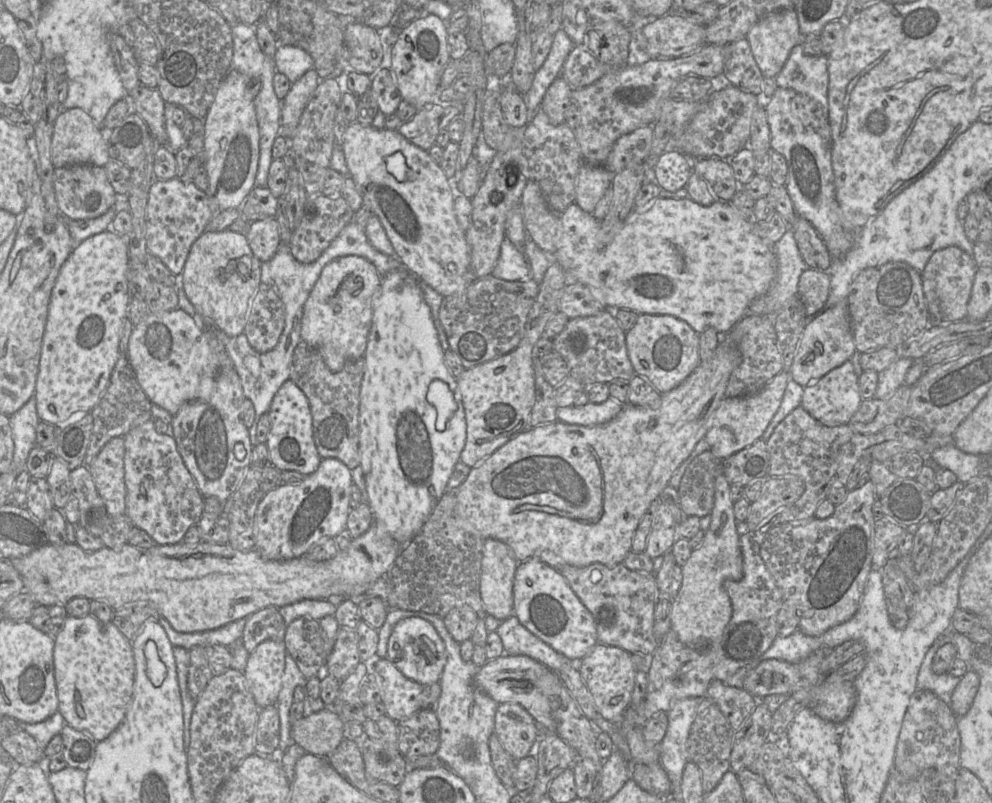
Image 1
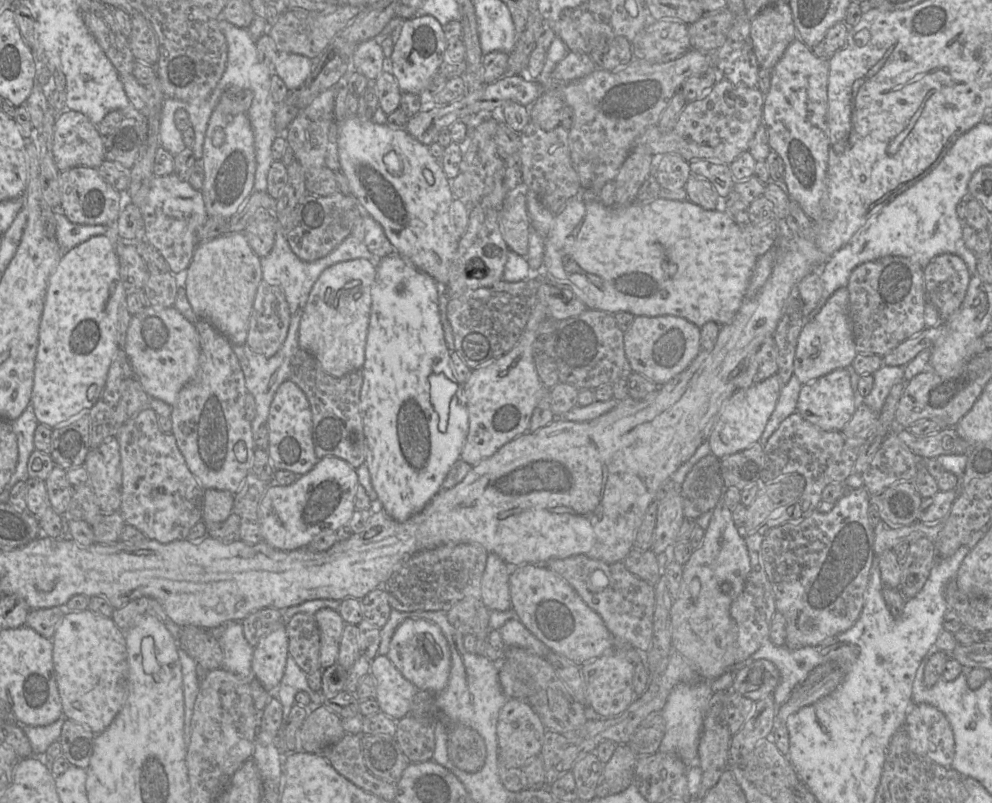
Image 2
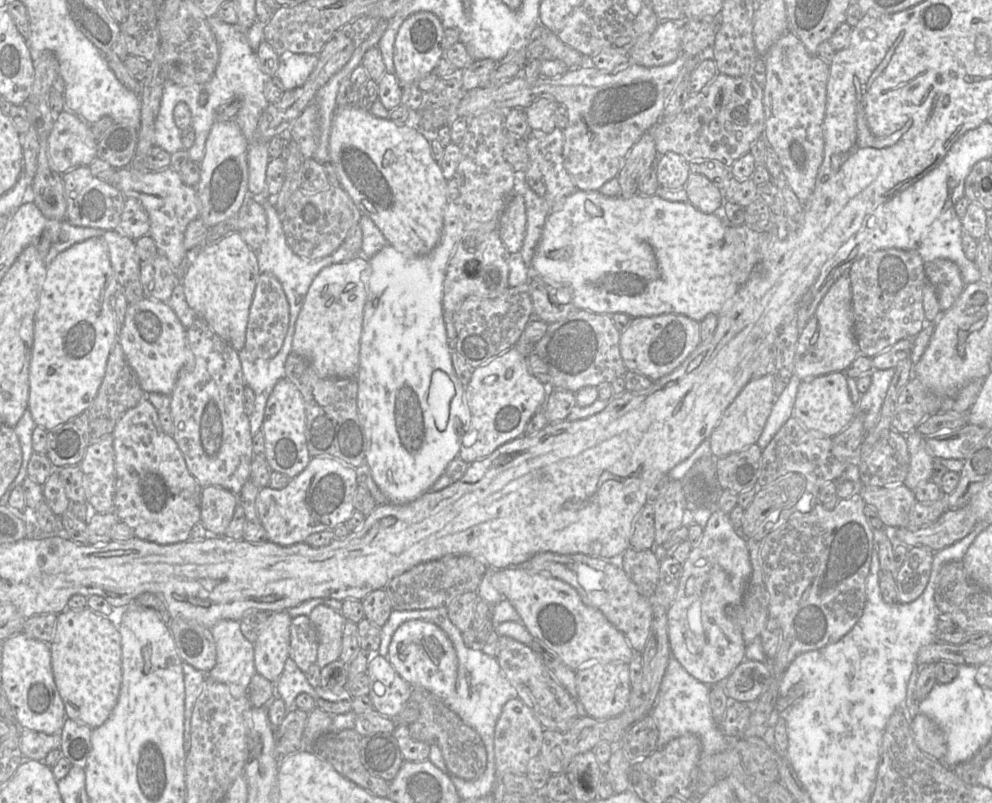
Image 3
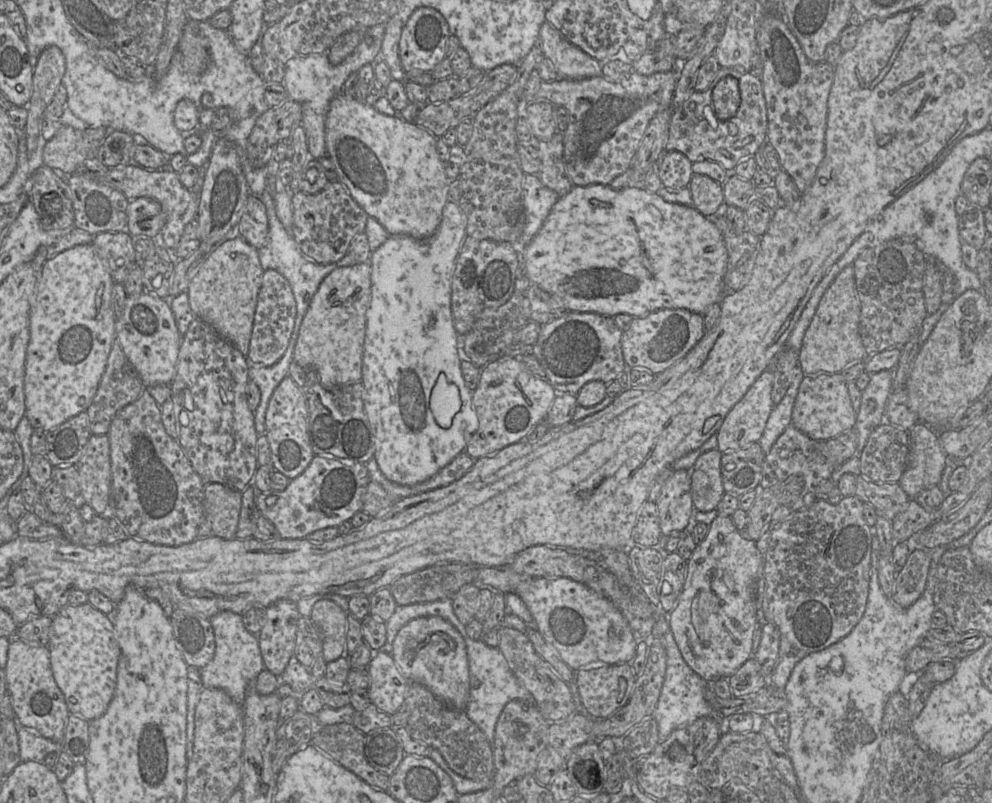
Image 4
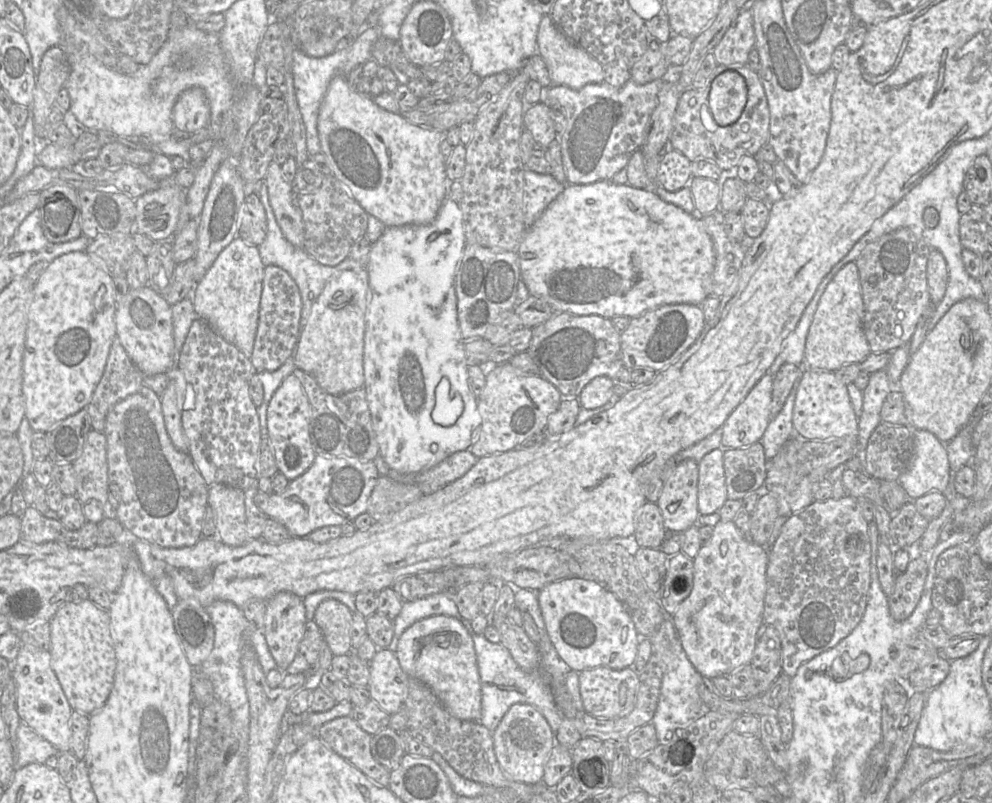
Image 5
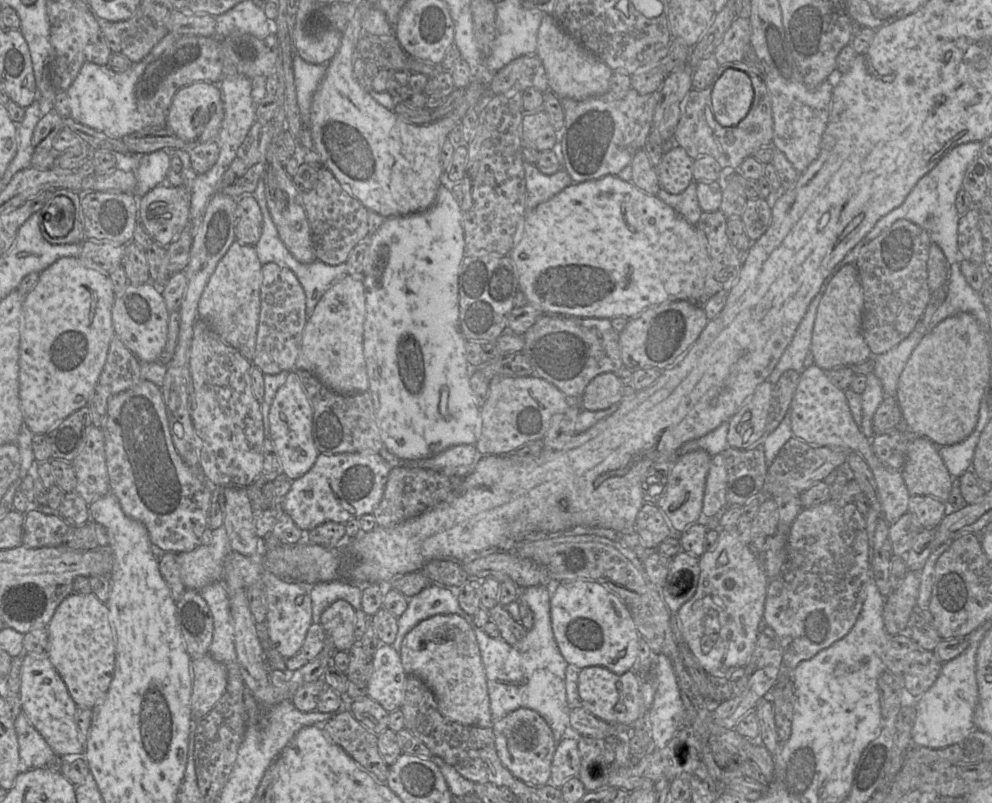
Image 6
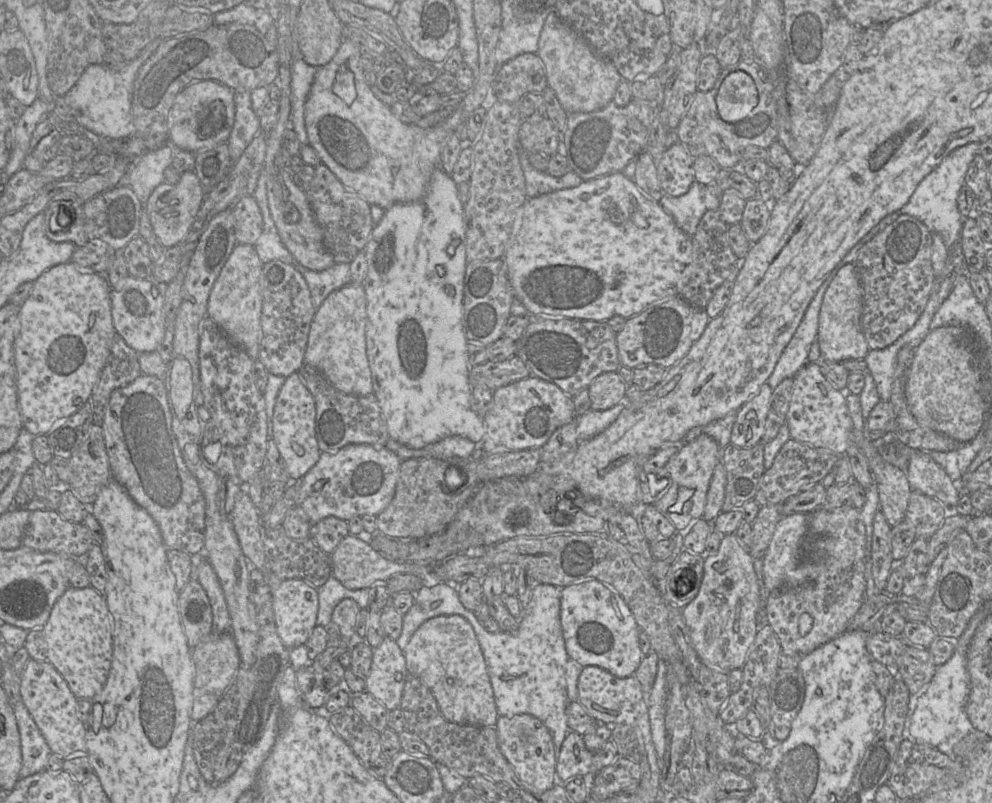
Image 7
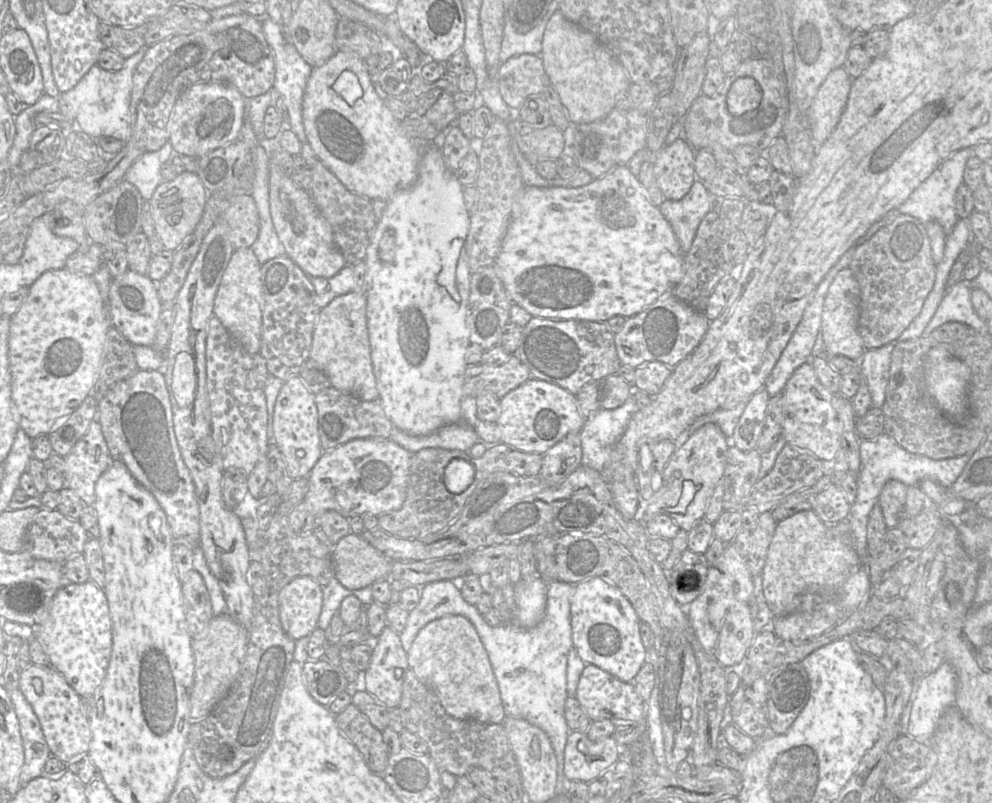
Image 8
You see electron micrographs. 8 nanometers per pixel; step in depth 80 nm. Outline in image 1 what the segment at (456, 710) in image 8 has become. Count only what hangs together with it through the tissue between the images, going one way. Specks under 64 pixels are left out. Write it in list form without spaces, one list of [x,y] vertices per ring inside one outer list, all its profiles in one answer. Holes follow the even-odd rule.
[[[420,617],[400,620],[389,637],[387,659],[409,679],[423,686],[440,682],[447,656],[444,641],[434,626]]]

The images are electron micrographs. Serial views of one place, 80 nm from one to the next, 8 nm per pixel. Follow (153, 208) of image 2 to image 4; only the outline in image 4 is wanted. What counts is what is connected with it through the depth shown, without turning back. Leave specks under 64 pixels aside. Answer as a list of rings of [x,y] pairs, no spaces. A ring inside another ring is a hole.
[[[136,163],[110,168],[99,178],[93,179],[102,185],[109,186],[122,192],[128,200],[148,197],[157,201],[165,215],[165,223],[160,232],[164,246],[174,252],[179,244],[185,226],[196,218],[198,212],[198,195],[187,189],[179,180],[178,173],[170,168],[148,170]]]

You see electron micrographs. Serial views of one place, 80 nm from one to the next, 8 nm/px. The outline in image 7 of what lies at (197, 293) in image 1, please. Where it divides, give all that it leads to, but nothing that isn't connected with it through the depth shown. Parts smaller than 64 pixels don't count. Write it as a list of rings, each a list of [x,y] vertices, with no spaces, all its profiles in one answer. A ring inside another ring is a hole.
[[[237,243],[212,287],[207,307],[207,317],[212,319],[234,344],[244,349],[252,360],[258,359],[262,340],[263,265],[253,245]]]

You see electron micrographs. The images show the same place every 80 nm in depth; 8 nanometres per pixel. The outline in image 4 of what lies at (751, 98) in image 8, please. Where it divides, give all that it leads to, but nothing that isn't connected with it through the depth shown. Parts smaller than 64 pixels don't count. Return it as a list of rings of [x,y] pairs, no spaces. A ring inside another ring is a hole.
[[[727,76],[721,79],[712,91],[712,106],[716,117],[729,120],[737,113],[741,103],[739,81]]]

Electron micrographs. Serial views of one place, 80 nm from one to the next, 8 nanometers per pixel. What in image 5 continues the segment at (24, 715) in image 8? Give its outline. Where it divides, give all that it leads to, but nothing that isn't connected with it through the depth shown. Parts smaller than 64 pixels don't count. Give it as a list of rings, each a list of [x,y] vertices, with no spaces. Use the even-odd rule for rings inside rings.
[[[21,719],[16,737],[15,770],[30,763],[45,764],[45,761],[51,755],[58,755],[59,758],[59,750],[26,723],[21,722]]]

